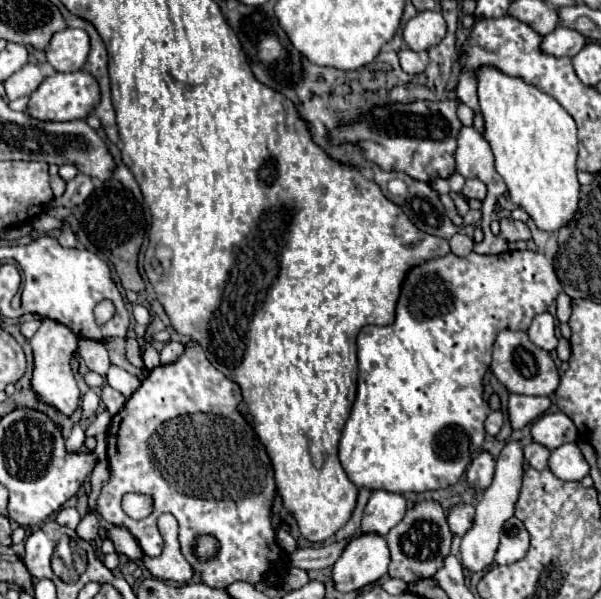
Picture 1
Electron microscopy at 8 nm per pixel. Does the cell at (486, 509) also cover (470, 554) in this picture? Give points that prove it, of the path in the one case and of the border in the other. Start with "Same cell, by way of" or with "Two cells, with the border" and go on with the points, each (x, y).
Same cell, by way of (478, 532)

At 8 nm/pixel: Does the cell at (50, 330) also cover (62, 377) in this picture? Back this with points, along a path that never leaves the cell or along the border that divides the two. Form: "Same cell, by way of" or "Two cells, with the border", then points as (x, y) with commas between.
Same cell, by way of (54, 356)

